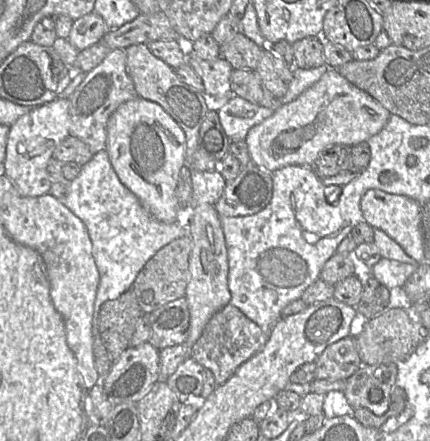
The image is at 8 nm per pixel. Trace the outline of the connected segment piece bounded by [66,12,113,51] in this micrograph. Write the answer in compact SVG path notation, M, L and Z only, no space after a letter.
M91 12L73 22L66 39L73 47L82 51L101 41L109 30L113 29L107 27L102 17Z

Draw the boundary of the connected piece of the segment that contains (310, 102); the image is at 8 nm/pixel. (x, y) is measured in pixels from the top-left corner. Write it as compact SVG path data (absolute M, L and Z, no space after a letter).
M336 69L327 70L321 78L293 101L282 104L273 115L252 127L245 144L254 164L270 173L289 165L311 166L327 147L344 144L355 145L367 141L387 124L391 113L367 92L359 89Z

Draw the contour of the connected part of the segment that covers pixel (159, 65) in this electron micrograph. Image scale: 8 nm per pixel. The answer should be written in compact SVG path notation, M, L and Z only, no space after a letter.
M145 44L130 46L124 49L127 72L133 81L137 95L157 103L182 129L186 138L186 158L190 158L198 146L200 127L208 113L204 92L181 82L175 71L165 62L155 57Z

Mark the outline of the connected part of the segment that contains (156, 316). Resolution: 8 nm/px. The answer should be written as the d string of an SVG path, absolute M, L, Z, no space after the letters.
M186 299L169 302L156 310L144 313L143 320L150 327L148 343L158 350L186 342L190 312Z

